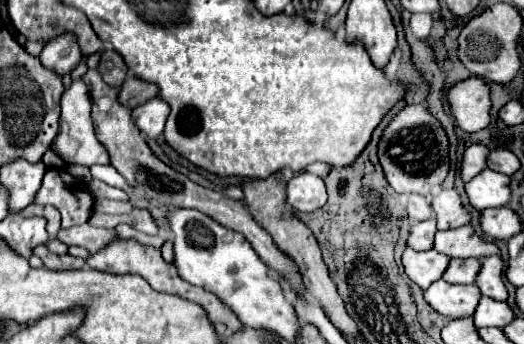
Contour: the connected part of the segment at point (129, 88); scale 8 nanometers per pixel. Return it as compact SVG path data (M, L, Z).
M129 74L119 90L119 102L127 108L135 108L135 106L141 106L143 102L151 100L157 96L157 86L155 84L149 84L149 82L143 82L139 78L135 78L133 74Z

